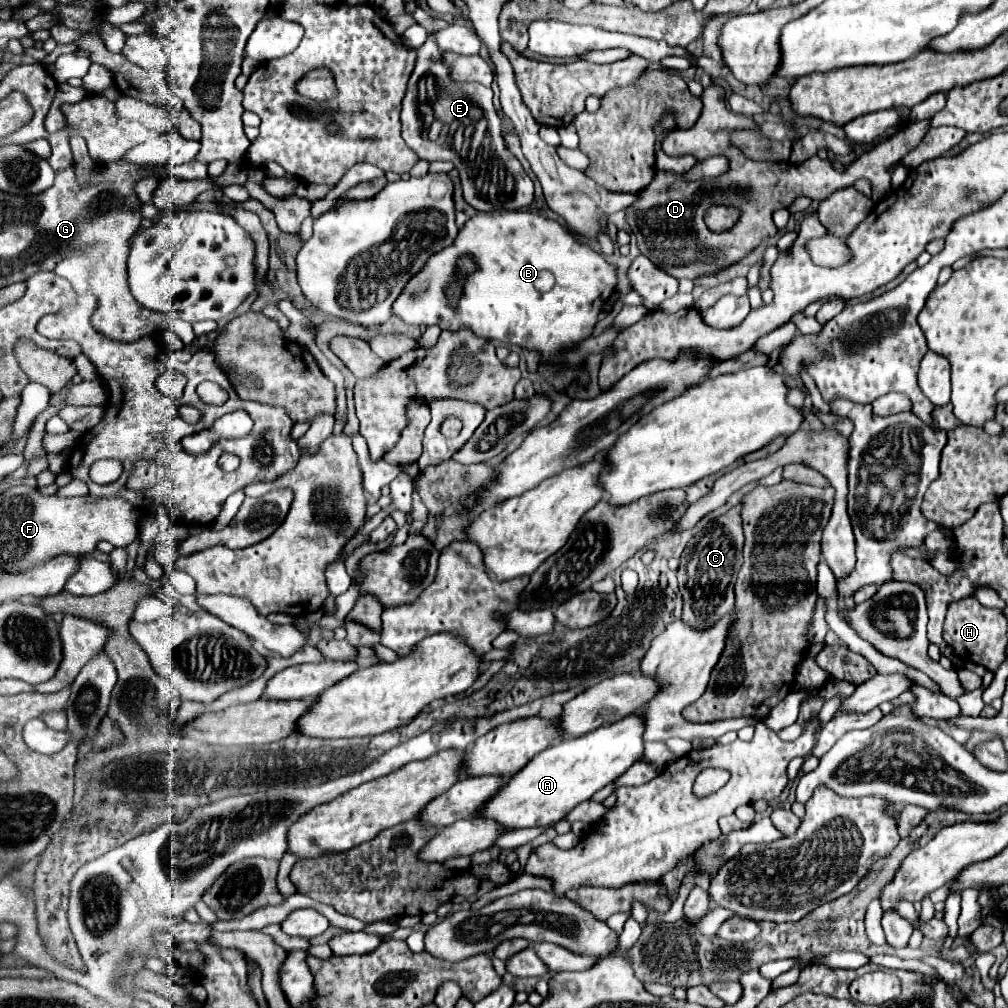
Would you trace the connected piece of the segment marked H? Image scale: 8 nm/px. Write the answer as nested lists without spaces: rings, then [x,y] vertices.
[[[967,596],[959,602],[949,604],[945,626],[943,626],[943,640],[953,648],[954,654],[962,660],[981,664],[987,670],[997,670],[1005,662],[1007,647],[1007,618],[997,608],[985,608],[977,602],[975,596]]]

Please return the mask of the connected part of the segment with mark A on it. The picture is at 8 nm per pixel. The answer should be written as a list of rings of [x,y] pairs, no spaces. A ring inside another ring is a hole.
[[[637,712],[587,732],[587,736],[563,740],[537,754],[523,770],[511,776],[501,792],[493,796],[493,800],[489,800],[489,804],[485,804],[485,808],[481,808],[477,814],[493,816],[493,820],[505,824],[509,830],[559,822],[577,804],[589,800],[603,786],[615,782],[623,772],[643,758],[643,734],[645,716]]]

